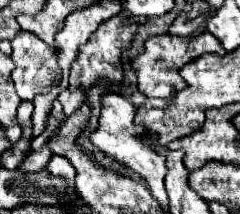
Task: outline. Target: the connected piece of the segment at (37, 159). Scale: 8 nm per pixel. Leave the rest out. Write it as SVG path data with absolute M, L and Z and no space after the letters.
M45 140L45 144L43 144L35 154L31 154L31 156L27 158L27 162L23 162L23 164L19 166L19 170L31 170L31 172L43 170L43 168L47 166L47 162L51 160L51 156L53 156L53 152L51 152L51 148L47 148L47 140Z

